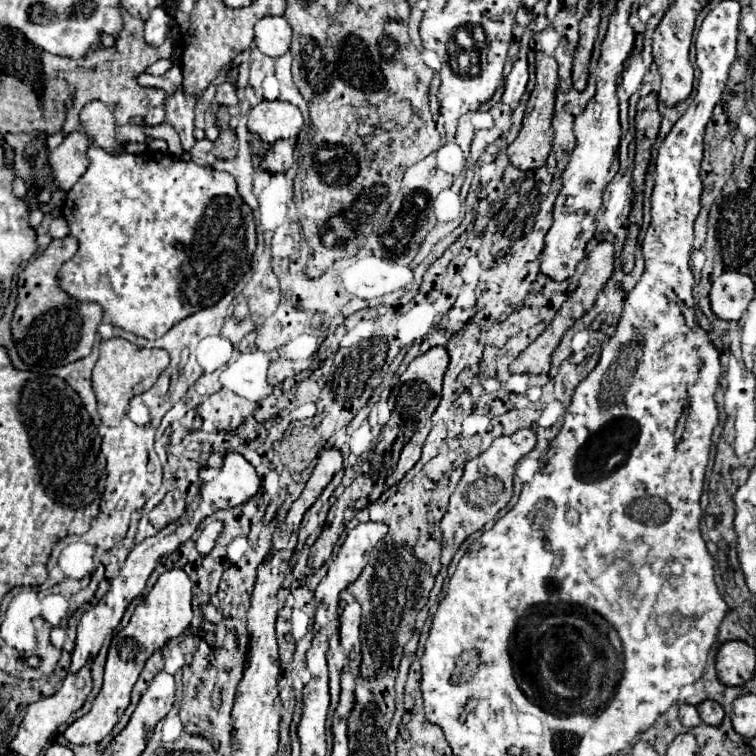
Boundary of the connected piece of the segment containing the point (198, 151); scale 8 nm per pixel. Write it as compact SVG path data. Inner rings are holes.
M203 138L203 140L197 140L197 144L193 146L193 150L191 150L191 158L197 162L197 164L207 164L207 154L209 154L209 150L213 148L213 142L211 140L207 140L207 138Z

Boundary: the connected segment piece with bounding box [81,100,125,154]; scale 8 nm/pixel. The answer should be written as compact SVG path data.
M99 100L89 102L81 110L81 124L85 126L87 136L105 152L125 154L123 146L115 138L115 118L113 112Z

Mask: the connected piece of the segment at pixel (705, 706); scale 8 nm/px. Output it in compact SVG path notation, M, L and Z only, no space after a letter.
M705 700L705 702L701 702L701 704L697 706L697 710L699 710L701 720L703 720L705 724L709 724L709 726L719 726L721 720L723 720L723 716L725 716L721 704L715 702L715 700Z

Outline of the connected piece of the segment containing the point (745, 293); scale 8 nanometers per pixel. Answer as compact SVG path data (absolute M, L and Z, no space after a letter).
M725 272L713 280L709 300L711 310L721 320L739 320L755 298L753 280L739 272Z

